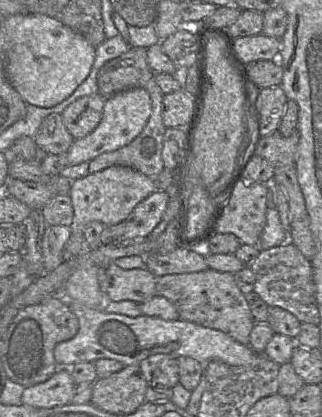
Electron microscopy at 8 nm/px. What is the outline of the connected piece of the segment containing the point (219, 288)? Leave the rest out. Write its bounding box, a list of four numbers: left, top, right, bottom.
[155,268,255,345]

